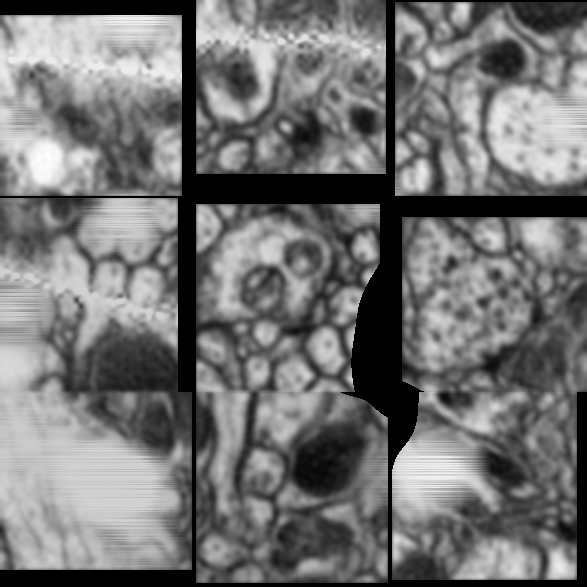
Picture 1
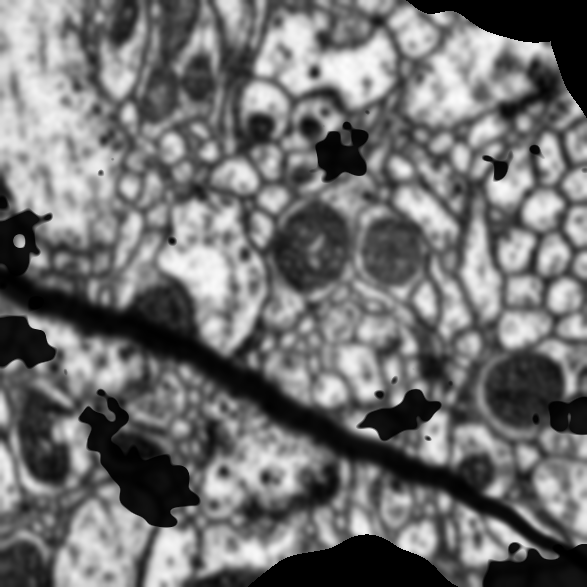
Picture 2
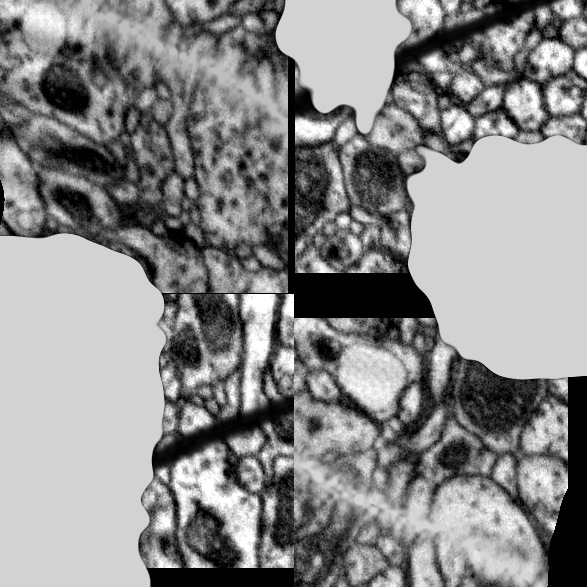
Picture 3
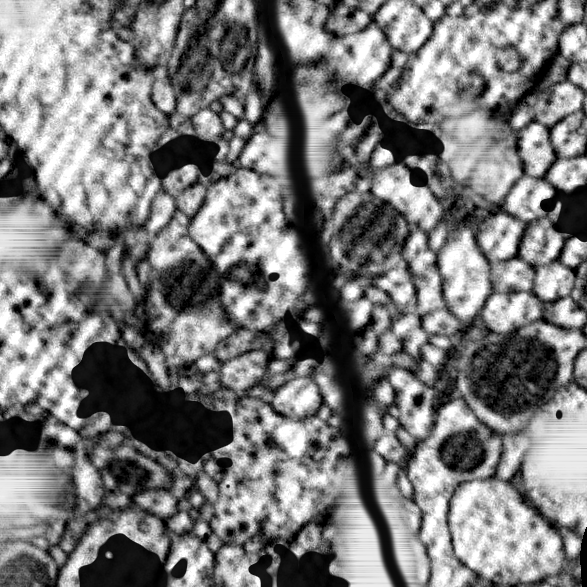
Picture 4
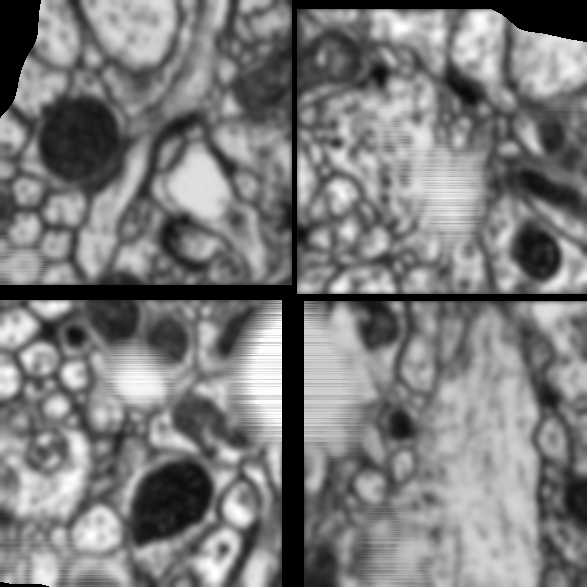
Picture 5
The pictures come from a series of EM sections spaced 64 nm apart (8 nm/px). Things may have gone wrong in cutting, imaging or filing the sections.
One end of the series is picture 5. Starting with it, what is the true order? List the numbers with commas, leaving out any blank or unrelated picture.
5, 3, 1, 4, 2

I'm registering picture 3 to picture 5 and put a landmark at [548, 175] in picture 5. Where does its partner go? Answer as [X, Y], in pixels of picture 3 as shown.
[78, 172]

